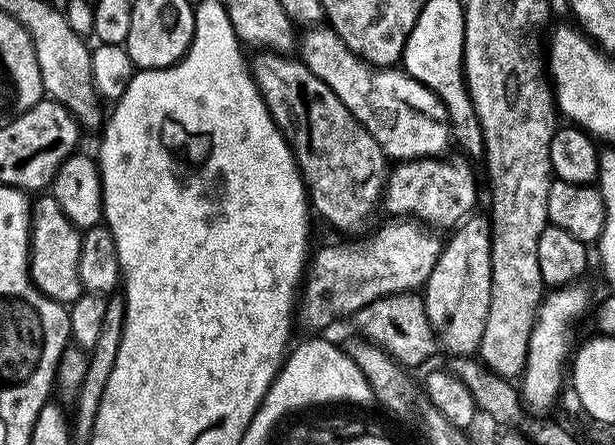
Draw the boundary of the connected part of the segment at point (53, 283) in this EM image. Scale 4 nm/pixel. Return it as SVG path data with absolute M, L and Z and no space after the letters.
M39 195L31 205L30 278L46 297L69 306L84 294L78 272L81 245L81 231L68 222L67 216L60 210L54 196Z

